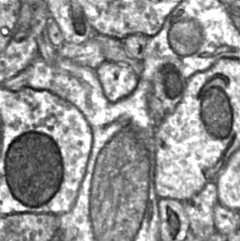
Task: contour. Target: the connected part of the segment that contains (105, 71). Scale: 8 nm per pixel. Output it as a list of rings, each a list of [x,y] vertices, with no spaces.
[[[105,60],[95,72],[106,98],[117,102],[129,96],[137,87],[139,76],[128,65]]]

